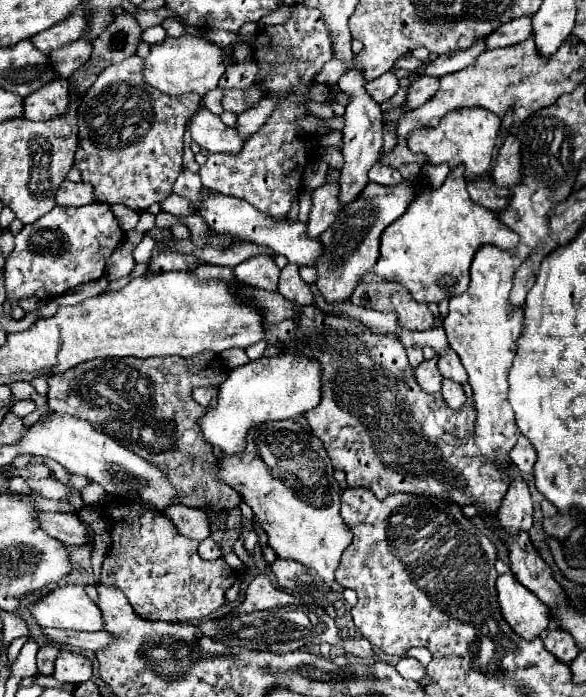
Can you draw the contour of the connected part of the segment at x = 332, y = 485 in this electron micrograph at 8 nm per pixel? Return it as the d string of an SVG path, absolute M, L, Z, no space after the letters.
M283 420L253 426L245 436L245 444L243 452L223 452L215 460L217 480L237 490L243 502L251 506L257 524L267 532L269 546L277 552L277 556L299 560L301 564L313 568L334 592L342 593L344 588L335 581L334 574L343 550L351 544L353 534L339 516L339 484L333 478L333 464L323 448L323 442L315 438L301 420Z

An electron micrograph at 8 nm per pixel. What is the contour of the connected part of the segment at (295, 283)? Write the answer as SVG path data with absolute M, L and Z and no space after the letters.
M287 264L287 266L281 270L279 294L285 296L287 300L299 304L299 306L313 304L313 294L311 294L311 290L309 290L307 282L301 280L301 276L299 276L299 266L295 266L295 264Z

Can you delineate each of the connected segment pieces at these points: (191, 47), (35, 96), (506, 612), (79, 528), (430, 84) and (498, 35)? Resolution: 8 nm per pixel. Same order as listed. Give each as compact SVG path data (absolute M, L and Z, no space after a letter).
M185 34L179 38L169 38L169 40L165 40L165 44L151 46L151 54L145 60L143 76L145 76L147 84L151 84L153 88L157 88L169 96L181 96L181 94L189 94L189 92L203 96L209 90L217 88L217 82L229 64L235 64L233 50L219 48L217 44L211 44L209 40L205 40L201 36Z
M55 80L25 98L25 118L51 120L69 112L69 82Z
M501 574L497 578L497 592L501 616L517 636L533 640L547 628L547 606L523 584L519 584L513 574Z
M35 512L39 526L53 538L65 544L87 544L89 542L89 528L75 516L65 512Z
M429 76L417 78L417 80L411 84L409 92L407 92L405 108L415 110L417 106L425 104L425 102L437 92L437 88L439 88L439 80L437 80L437 78L429 78Z
M523 16L521 20L511 20L509 24L501 24L501 28L497 28L497 32L493 32L485 38L485 46L487 46L487 50L505 48L505 46L517 44L517 42L523 42L529 36L531 36L531 18Z

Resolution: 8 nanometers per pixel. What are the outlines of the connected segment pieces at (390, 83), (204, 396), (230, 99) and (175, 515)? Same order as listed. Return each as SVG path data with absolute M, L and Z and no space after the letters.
M385 72L385 76L379 76L377 80L367 82L369 96L379 104L389 100L397 92L397 88L399 88L399 82L397 82L397 76L393 72Z
M217 386L195 388L195 390L193 390L193 400L195 400L197 404L201 404L201 406L209 406L211 398L213 398L213 396L217 396L217 392L219 392L219 388L217 388Z
M225 90L223 106L225 106L225 110L235 112L235 114L241 114L241 112L245 112L249 108L247 102L243 100L243 90Z
M173 504L165 510L165 514L177 524L177 530L193 540L205 540L211 534L211 524L205 512L195 508L185 508L183 504Z

